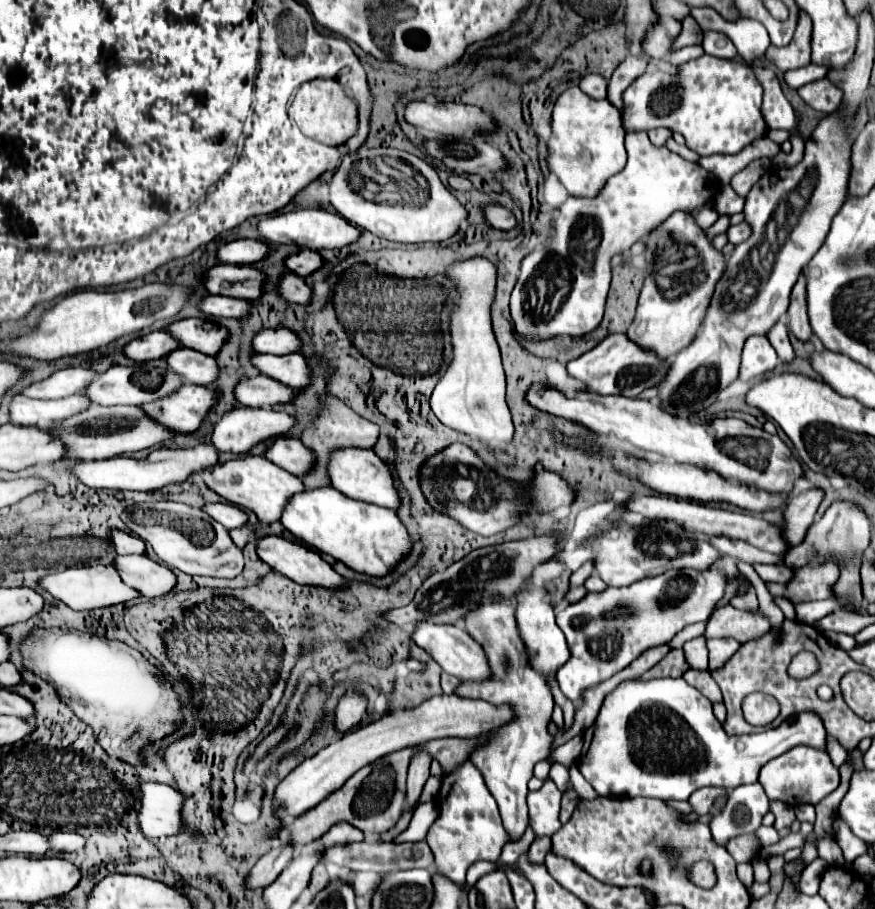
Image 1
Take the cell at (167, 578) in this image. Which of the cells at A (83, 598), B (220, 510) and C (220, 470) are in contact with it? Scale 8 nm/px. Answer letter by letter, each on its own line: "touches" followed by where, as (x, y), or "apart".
A: touches (123, 580)
B: apart
C: apart

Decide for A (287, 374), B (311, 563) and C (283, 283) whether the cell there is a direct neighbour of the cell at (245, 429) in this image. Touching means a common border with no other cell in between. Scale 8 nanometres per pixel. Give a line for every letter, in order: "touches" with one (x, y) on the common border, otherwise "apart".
A: apart
B: apart
C: apart

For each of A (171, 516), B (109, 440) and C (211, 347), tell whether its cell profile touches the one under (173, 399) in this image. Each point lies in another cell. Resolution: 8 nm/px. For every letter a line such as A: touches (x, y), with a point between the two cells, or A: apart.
A: apart
B: touches (155, 421)
C: apart

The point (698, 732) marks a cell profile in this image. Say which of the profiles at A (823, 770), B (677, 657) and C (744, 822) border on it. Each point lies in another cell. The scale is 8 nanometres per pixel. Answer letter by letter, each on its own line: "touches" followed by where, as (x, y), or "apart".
A: touches (786, 751)
B: touches (655, 677)
C: touches (743, 784)

